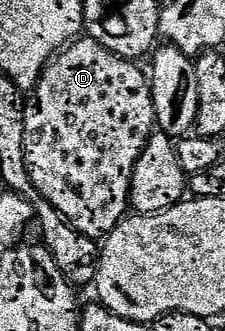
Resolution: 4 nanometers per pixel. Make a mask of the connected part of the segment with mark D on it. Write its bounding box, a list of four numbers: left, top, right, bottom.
[25,39,157,239]

